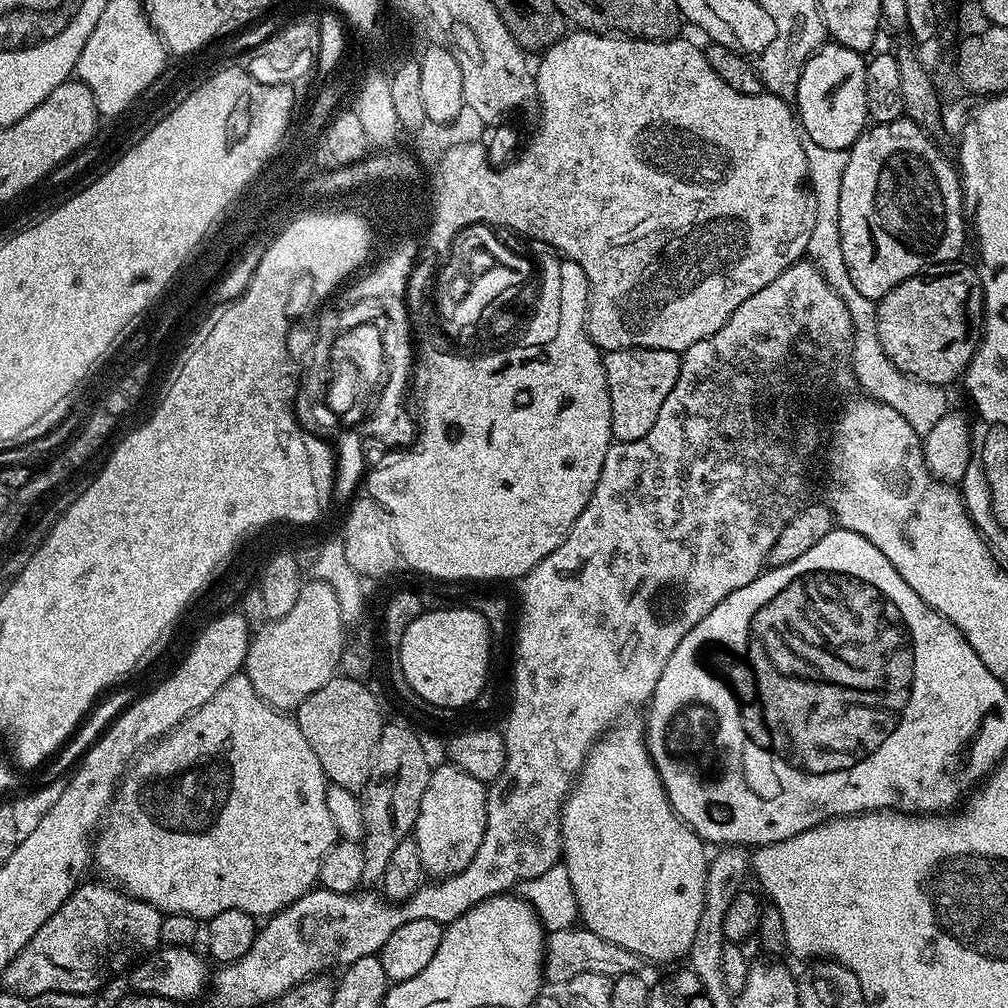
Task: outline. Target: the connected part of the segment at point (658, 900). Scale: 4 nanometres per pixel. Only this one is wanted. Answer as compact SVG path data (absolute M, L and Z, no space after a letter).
M613 726L592 745L592 751L589 752L588 757L584 759L584 768L581 770L579 776L576 777L576 783L572 786L572 791L569 792L567 800L564 801L564 808L560 812L560 833L562 834L562 863L570 874L570 883L574 888L574 898L577 899L577 906L579 908L579 919L582 921L583 927L589 928L594 934L598 934L598 938L606 938L606 942L615 942L617 946L626 946L626 950L630 950L635 956L640 957L641 961L648 962L653 960L656 964L668 964L671 960L683 961L690 950L690 942L694 942L694 934L698 930L698 918L702 918L702 902L704 901L704 887L706 886L706 874L708 873L708 862L710 859L709 853L706 851L706 845L700 839L692 827L686 822L680 820L680 816L672 809L668 801L668 795L664 793L664 787L660 784L660 776L656 772L655 766L652 764L652 759L648 757L648 746L644 742L644 728L620 728L624 726Z

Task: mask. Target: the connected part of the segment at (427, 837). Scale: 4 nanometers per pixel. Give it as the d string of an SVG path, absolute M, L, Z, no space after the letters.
M443 763L437 768L435 765L428 773L426 794L422 794L422 806L414 829L422 866L432 878L453 876L470 866L470 858L474 858L474 854L478 854L478 846L482 846L488 817L485 781L474 778L474 774L466 774L466 770L454 763Z

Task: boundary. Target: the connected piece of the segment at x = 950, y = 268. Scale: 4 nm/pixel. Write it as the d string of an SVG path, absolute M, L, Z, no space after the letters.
M949 262L925 270L919 276L906 278L890 294L877 303L876 333L885 354L908 376L922 382L948 386L951 380L959 381L967 370L976 346L980 343L984 322L984 291L980 285L980 274L975 267L965 262Z

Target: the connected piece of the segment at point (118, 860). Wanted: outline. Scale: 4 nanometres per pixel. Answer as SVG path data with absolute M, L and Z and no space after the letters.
M241 674L230 678L230 682L226 682L226 686L222 686L222 690L218 690L214 698L210 698L210 702L194 710L175 730L169 732L167 744L168 749L156 746L151 750L141 751L117 787L110 818L105 819L94 840L94 868L104 875L101 877L105 881L119 886L129 896L154 906L161 914L186 914L201 922L222 914L222 910L242 910L257 918L275 916L317 887L320 863L324 861L325 854L336 845L338 837L330 818L330 809L326 806L329 783L318 758L314 758L314 750L310 750L310 742L302 738L302 730L298 730L293 717L268 705L256 693L250 678Z

